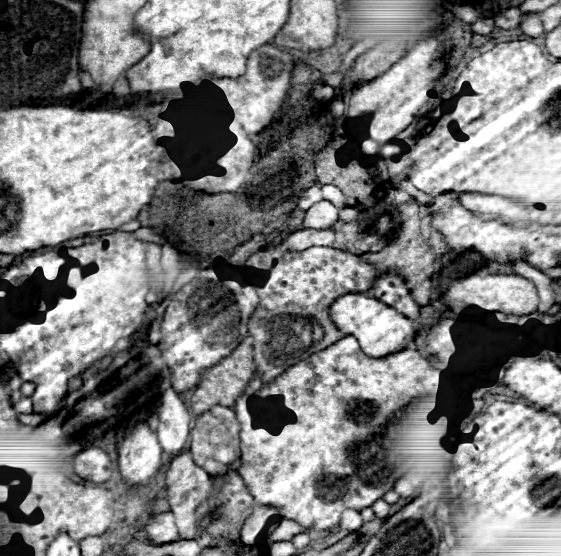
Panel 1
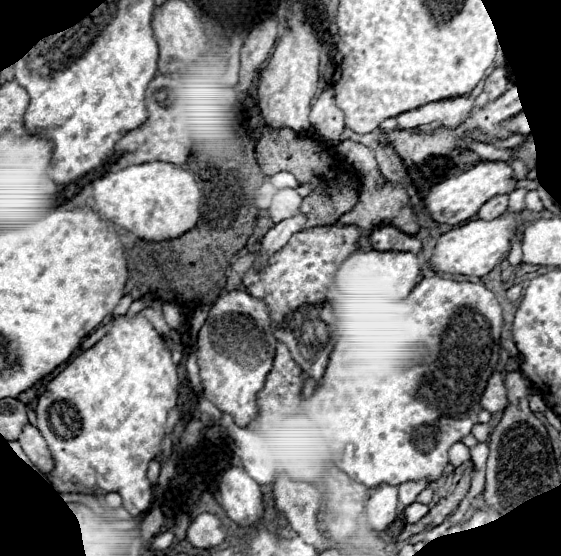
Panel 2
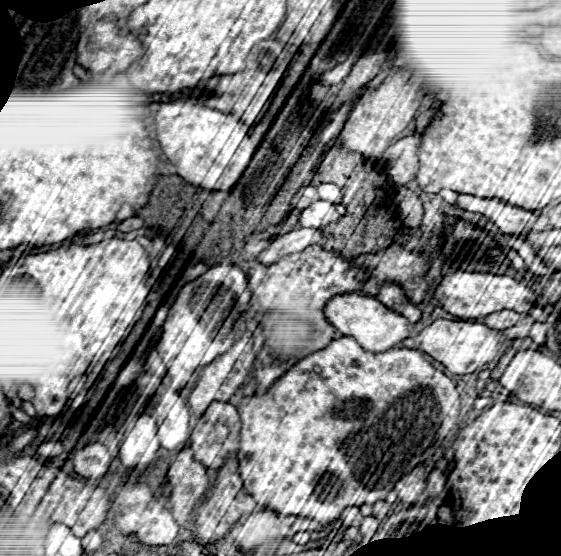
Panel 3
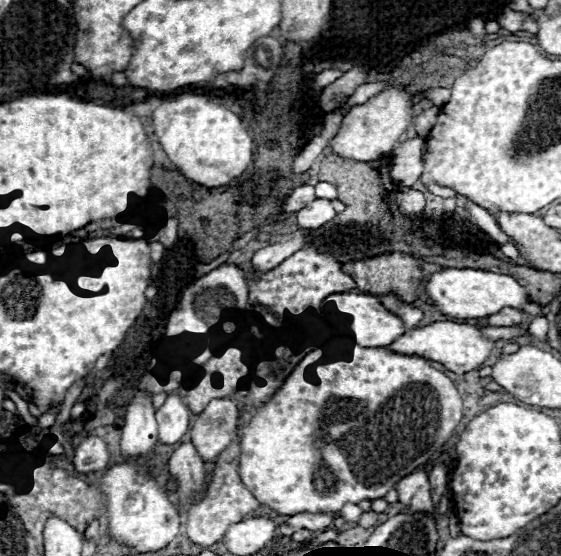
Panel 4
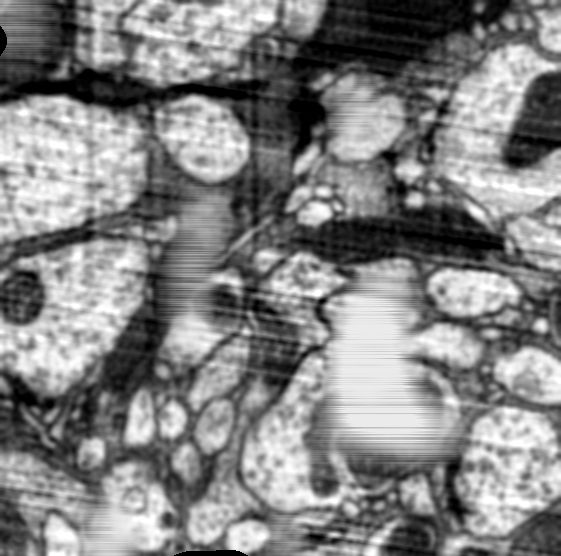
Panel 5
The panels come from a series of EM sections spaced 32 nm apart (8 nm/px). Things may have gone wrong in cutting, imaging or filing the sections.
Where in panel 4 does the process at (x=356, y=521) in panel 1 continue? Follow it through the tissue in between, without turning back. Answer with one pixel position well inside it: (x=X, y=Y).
(x=352, y=514)

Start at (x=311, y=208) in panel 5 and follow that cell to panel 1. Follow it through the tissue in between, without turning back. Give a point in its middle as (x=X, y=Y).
(x=323, y=215)

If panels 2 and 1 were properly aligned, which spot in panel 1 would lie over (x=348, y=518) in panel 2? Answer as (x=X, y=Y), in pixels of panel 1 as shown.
(x=223, y=521)

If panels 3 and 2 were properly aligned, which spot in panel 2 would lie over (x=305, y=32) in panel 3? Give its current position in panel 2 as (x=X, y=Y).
(x=182, y=51)

